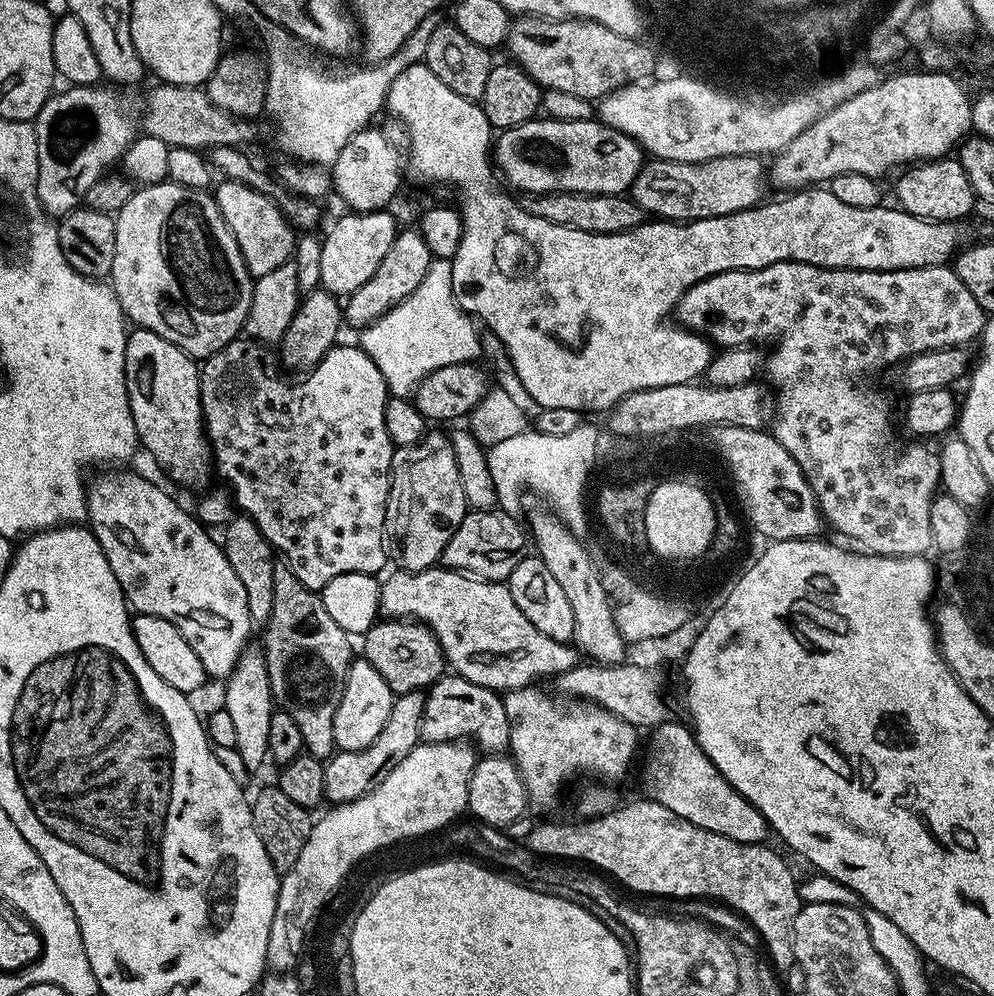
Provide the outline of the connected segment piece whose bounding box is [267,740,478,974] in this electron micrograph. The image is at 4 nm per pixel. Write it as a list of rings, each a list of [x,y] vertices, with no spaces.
[[[421,742],[374,790],[357,800],[329,807],[329,812],[313,823],[310,838],[306,838],[306,846],[302,846],[302,854],[298,854],[298,862],[283,873],[274,922],[270,922],[267,967],[284,974],[299,965],[306,945],[304,935],[312,919],[363,856],[411,836],[447,829],[460,818],[455,816],[465,815],[470,774],[477,759],[477,749],[468,742]]]

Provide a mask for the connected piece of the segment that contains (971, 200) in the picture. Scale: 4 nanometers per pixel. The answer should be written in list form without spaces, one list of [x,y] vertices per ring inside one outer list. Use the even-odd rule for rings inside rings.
[[[941,158],[926,160],[905,167],[896,180],[895,203],[905,212],[927,220],[963,221],[963,216],[973,214],[978,204],[976,192],[970,186],[970,178],[959,159]]]

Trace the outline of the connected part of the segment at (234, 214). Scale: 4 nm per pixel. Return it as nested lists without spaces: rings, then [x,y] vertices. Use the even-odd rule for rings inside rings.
[[[221,179],[214,188],[214,199],[218,214],[228,224],[228,230],[231,239],[236,240],[235,247],[238,249],[240,256],[243,257],[248,267],[249,273],[253,277],[259,278],[270,274],[270,270],[285,267],[293,259],[296,251],[297,233],[287,216],[281,212],[279,206],[268,196],[263,196],[257,188],[251,188],[248,184],[243,184],[237,180]]]

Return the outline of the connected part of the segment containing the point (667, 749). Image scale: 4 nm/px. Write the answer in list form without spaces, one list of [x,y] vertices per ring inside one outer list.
[[[687,723],[658,724],[651,729],[650,736],[652,736],[652,753],[649,754],[648,765],[644,768],[643,795],[647,799],[658,801],[662,806],[666,806],[666,810],[674,810],[678,818],[686,818],[686,822],[694,826],[705,828],[714,834],[722,834],[726,838],[734,838],[743,844],[759,844],[765,839],[764,835],[769,835],[769,826],[762,818],[762,814],[745,796],[738,794],[738,790],[734,790],[734,786],[726,782],[726,778],[722,778],[718,766],[714,766],[714,762],[706,758],[702,746],[698,746],[695,735]]]

